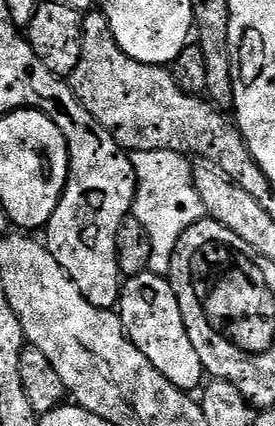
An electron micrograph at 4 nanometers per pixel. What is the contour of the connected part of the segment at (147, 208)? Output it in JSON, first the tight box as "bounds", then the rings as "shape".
{"bounds":[130,150,207,276],"shape":[[[149,150],[130,153],[131,165],[135,171],[135,207],[133,215],[145,231],[153,245],[153,254],[149,258],[149,269],[159,276],[167,276],[171,270],[173,254],[177,242],[198,220],[207,216],[201,202],[201,194],[195,188],[193,164],[184,153],[169,150]]]}

